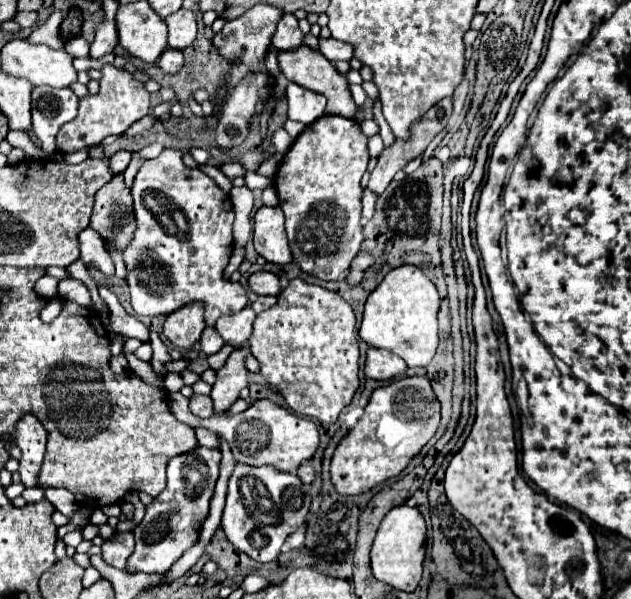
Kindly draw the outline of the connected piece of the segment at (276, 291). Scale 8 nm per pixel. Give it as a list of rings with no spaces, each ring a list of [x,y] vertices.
[[[255,272],[249,276],[249,288],[259,296],[279,296],[283,284],[281,278],[273,272]]]

